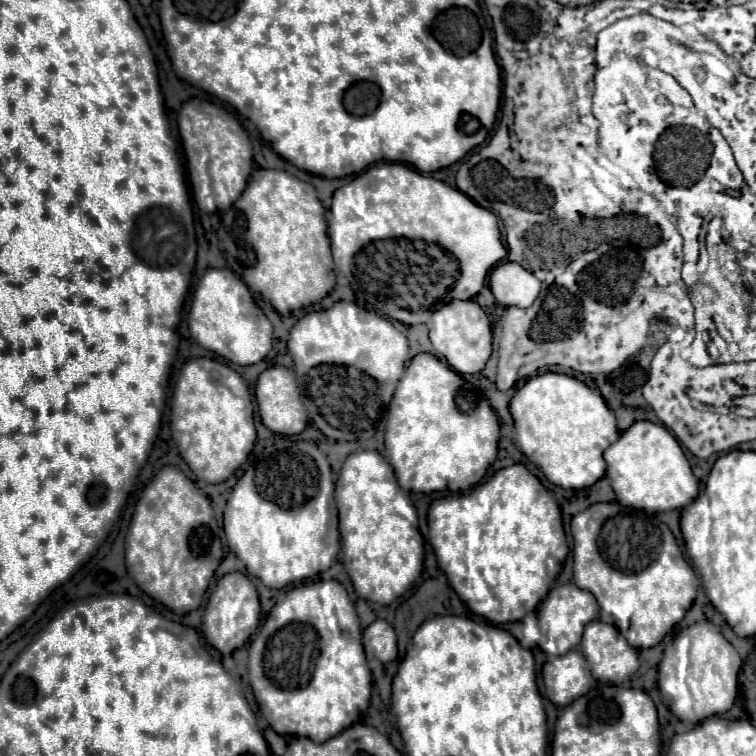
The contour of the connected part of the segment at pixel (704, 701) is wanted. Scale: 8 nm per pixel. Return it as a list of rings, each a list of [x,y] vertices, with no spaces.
[[[698,621],[677,632],[676,638],[664,649],[664,657],[662,657],[660,665],[656,667],[656,687],[652,691],[646,692],[654,701],[652,695],[656,695],[656,691],[658,691],[662,703],[668,707],[670,713],[674,713],[678,719],[682,719],[686,723],[696,725],[706,717],[726,713],[734,705],[740,691],[738,682],[740,665],[742,665],[742,659],[740,659],[740,655],[736,655],[736,667],[734,667],[734,647],[724,639],[720,629],[710,621]]]

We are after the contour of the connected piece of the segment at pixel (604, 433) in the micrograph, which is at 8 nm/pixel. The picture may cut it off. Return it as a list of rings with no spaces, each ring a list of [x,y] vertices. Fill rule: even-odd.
[[[544,373],[538,377],[528,379],[512,397],[510,401],[510,413],[514,417],[514,445],[534,463],[542,469],[546,479],[558,487],[564,489],[584,489],[594,485],[598,479],[604,477],[606,461],[602,457],[604,449],[618,441],[620,433],[616,427],[614,413],[606,407],[600,391],[590,389],[582,381],[562,375],[562,373]]]

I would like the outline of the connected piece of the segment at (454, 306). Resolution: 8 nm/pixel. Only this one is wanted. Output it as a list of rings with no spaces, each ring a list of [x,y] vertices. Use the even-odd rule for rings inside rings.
[[[450,301],[434,311],[430,321],[430,341],[438,355],[442,355],[460,375],[480,373],[492,353],[492,331],[484,309],[476,301]]]

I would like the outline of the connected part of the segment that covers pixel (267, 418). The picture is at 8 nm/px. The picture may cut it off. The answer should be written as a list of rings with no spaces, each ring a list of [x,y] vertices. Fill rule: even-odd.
[[[268,367],[264,373],[260,373],[256,381],[256,401],[258,401],[258,413],[262,417],[262,423],[280,435],[298,435],[306,429],[308,415],[300,401],[300,391],[296,383],[296,375],[292,369],[286,367]]]

